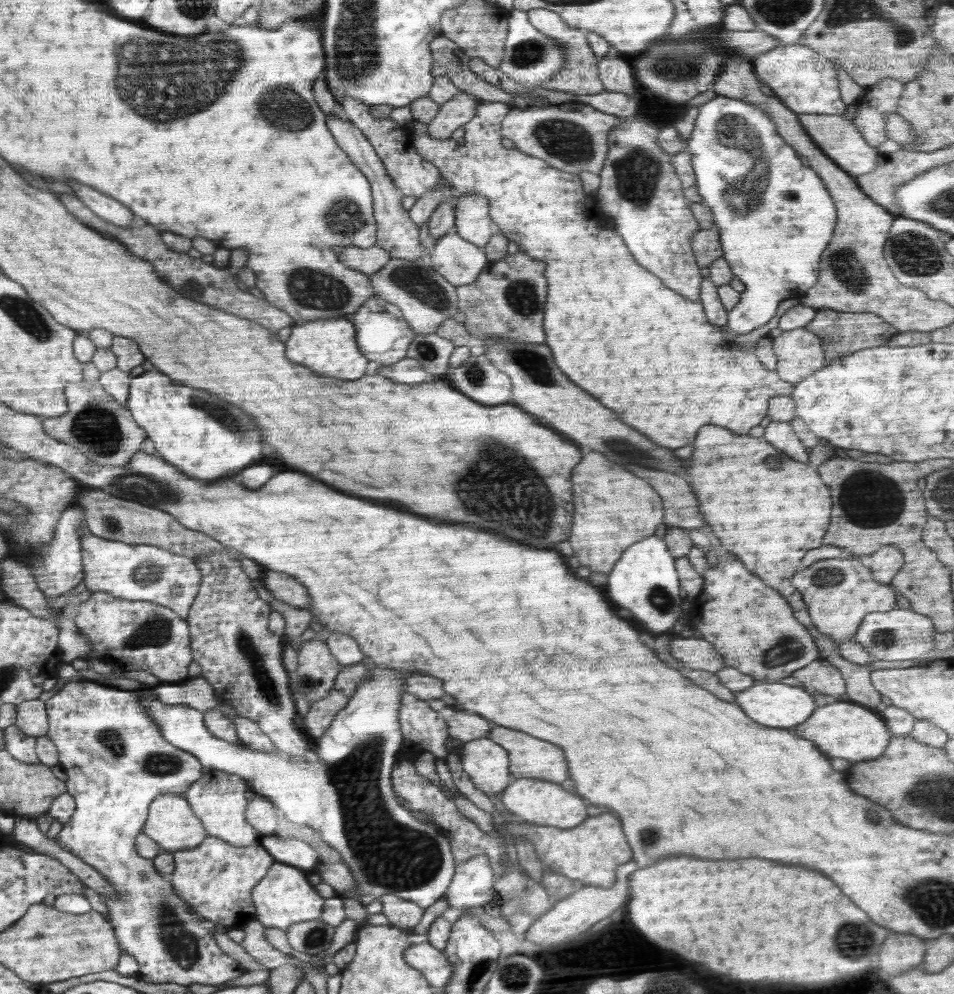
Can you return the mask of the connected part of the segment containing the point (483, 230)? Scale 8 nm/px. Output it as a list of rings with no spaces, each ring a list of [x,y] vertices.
[[[462,195],[454,200],[454,230],[468,242],[484,248],[490,237],[498,229],[493,224],[486,198],[478,195]]]

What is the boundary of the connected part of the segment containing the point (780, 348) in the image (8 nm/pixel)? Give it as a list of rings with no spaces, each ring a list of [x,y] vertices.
[[[805,328],[784,331],[773,339],[777,358],[775,371],[793,385],[827,365],[820,337]]]

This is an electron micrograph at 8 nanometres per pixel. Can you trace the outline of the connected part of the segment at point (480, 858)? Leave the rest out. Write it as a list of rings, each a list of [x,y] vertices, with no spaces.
[[[479,854],[457,865],[443,897],[449,906],[476,908],[494,896],[494,876],[489,858]]]

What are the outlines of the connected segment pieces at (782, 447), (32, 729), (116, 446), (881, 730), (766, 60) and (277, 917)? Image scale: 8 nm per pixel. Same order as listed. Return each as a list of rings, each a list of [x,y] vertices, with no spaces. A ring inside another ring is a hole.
[[[770,421],[763,437],[779,451],[785,452],[800,464],[809,464],[809,453],[803,442],[795,435],[789,422]]]
[[[35,699],[16,705],[18,724],[25,735],[42,736],[49,734],[50,721],[45,702]]]
[[[82,380],[66,386],[70,414],[62,417],[44,418],[43,429],[52,438],[77,447],[98,466],[128,466],[140,452],[147,432],[137,425],[126,406],[113,399],[100,383]]]
[[[849,700],[821,702],[814,712],[802,723],[796,725],[796,736],[816,742],[816,746],[832,758],[844,758],[848,762],[856,763],[868,759],[878,758],[886,747],[890,745],[892,736],[889,734],[884,718],[874,710]]]
[[[779,44],[752,60],[755,75],[768,85],[775,98],[783,102],[792,112],[799,114],[835,114],[840,115],[847,109],[840,98],[837,69],[825,56],[807,46]]]
[[[281,862],[270,866],[262,880],[252,889],[251,899],[257,910],[255,920],[265,928],[278,928],[286,932],[294,924],[318,918],[322,914],[325,898],[316,892],[307,877],[302,870]]]

